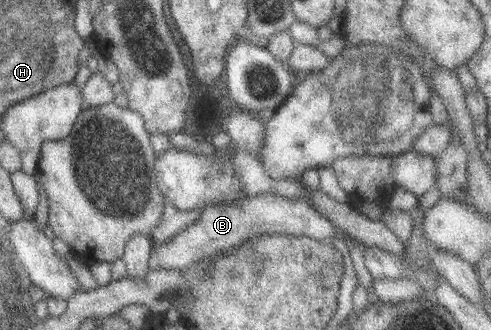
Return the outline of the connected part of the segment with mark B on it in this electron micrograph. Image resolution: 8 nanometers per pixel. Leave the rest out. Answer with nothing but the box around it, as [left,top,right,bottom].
[147,193,351,271]

